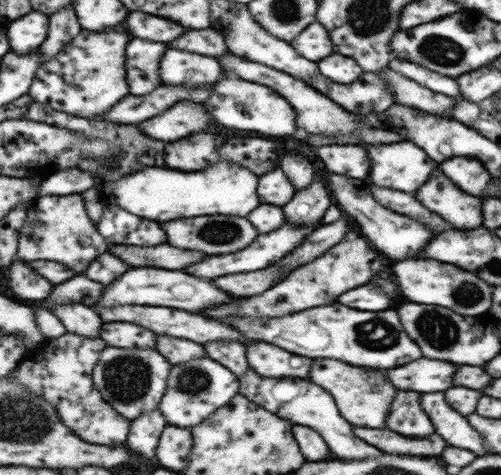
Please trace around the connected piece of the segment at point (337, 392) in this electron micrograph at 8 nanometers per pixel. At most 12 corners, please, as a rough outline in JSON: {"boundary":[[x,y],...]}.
{"boundary":[[315,360],[308,378],[353,426],[383,428],[393,384],[377,370]]}

